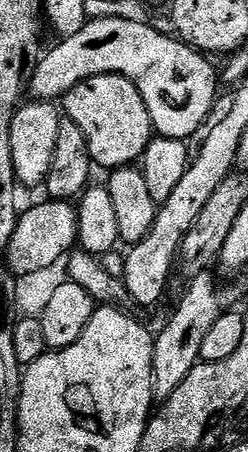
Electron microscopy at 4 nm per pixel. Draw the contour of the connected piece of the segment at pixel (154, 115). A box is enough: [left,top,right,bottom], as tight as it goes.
[29,17,221,141]

